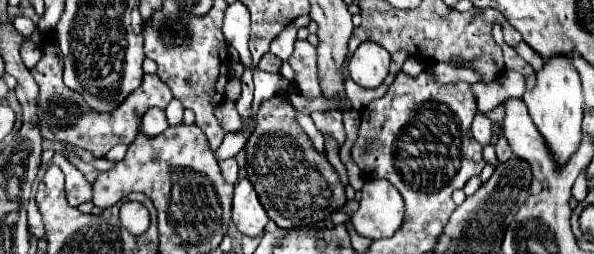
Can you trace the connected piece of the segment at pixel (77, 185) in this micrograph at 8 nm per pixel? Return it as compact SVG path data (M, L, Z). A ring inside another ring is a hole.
M55 152L51 162L57 164L65 174L65 194L69 204L79 206L81 202L93 200L93 184L89 184L83 174L61 152Z

